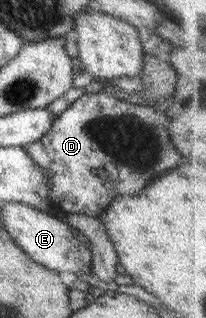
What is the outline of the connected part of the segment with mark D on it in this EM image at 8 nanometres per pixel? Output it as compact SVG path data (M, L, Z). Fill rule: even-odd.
M109 87L105 91L85 92L53 119L50 129L39 140L26 144L24 149L44 170L48 180L48 197L59 213L97 217L112 200L143 190L153 178L185 160L169 138L167 126L171 113L157 111L151 103L140 105L120 100Z

